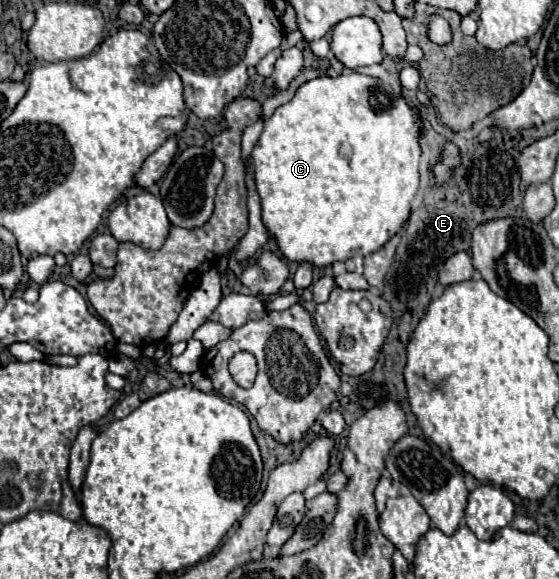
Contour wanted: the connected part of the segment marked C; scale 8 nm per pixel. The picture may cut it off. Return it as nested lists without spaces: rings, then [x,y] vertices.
[[[343,73],[339,77],[319,77],[313,81],[303,83],[295,97],[277,107],[275,113],[265,121],[265,129],[253,149],[253,171],[255,171],[255,183],[257,183],[257,193],[261,197],[261,219],[267,229],[267,233],[275,239],[279,251],[285,255],[287,261],[291,263],[311,263],[313,267],[327,267],[335,261],[347,261],[357,255],[369,255],[383,247],[405,223],[409,217],[409,205],[413,197],[417,195],[419,189],[419,133],[421,133],[421,123],[415,111],[409,107],[407,99],[395,95],[391,85],[383,83],[381,79],[361,75],[361,73]]]

